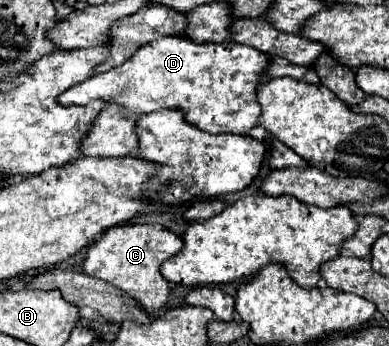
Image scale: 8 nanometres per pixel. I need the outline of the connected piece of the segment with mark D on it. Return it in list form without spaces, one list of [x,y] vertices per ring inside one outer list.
[[[182,35],[174,37],[158,37],[146,45],[142,45],[134,57],[126,59],[122,65],[92,75],[90,79],[70,87],[58,97],[60,105],[88,105],[94,99],[102,99],[110,105],[118,105],[124,109],[122,117],[152,113],[158,109],[182,109],[184,119],[206,131],[206,133],[236,133],[236,135],[248,135],[250,129],[258,123],[260,117],[260,105],[256,101],[256,87],[260,85],[260,75],[268,67],[268,57],[264,53],[258,53],[256,49],[234,45],[230,41],[226,43],[194,43]]]

